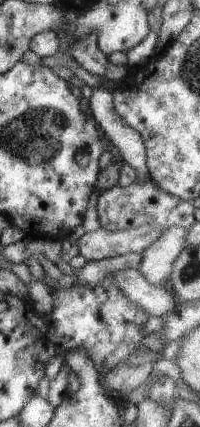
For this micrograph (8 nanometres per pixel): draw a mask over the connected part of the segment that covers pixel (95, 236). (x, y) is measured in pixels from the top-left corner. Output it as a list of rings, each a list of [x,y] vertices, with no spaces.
[[[139,225],[125,230],[108,231],[99,227],[87,231],[77,240],[78,254],[88,260],[101,260],[127,252],[141,253],[162,233],[149,225]]]

